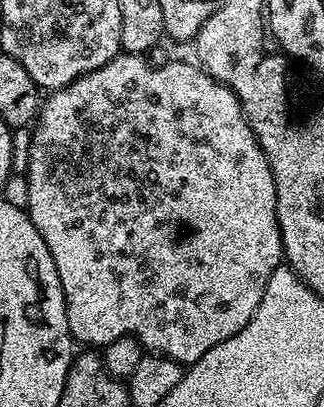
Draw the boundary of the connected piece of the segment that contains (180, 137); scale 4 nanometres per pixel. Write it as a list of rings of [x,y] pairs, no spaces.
[[[140,54],[116,56],[106,62],[106,66],[90,70],[64,88],[55,89],[49,95],[52,97],[41,103],[38,123],[31,129],[32,145],[28,148],[26,175],[30,182],[30,202],[26,211],[38,234],[42,234],[50,258],[54,258],[66,302],[68,329],[77,345],[103,346],[123,336],[135,336],[149,353],[187,366],[198,362],[198,358],[218,346],[218,342],[226,342],[226,338],[238,334],[238,330],[254,318],[254,310],[258,310],[258,302],[262,302],[262,294],[266,294],[270,274],[274,274],[284,260],[284,247],[276,217],[272,171],[235,92],[219,84],[195,63],[160,64],[155,68],[144,60],[147,59]]]

